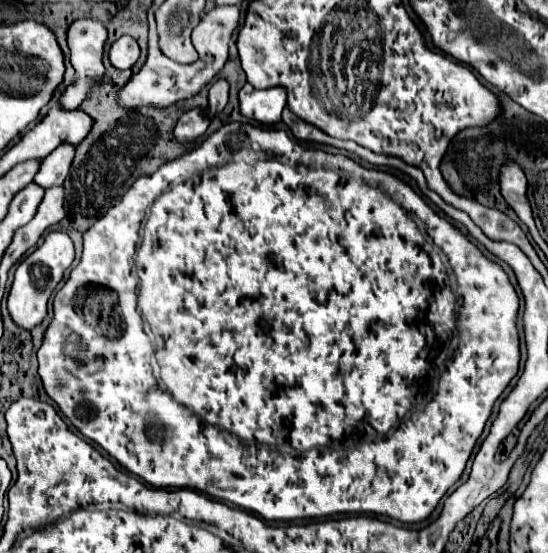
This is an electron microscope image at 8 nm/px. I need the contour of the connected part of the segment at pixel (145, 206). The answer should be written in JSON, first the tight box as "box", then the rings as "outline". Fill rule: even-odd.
{"box":[37,122,521,524],"outline":[[[227,122],[227,124],[223,124],[223,126],[221,126],[221,128],[219,128],[219,130],[217,130],[217,132],[213,132],[213,134],[211,134],[211,136],[207,136],[207,138],[205,138],[205,140],[203,140],[203,142],[199,142],[199,144],[197,144],[197,146],[195,146],[195,148],[191,148],[191,150],[187,150],[187,152],[185,152],[185,154],[181,154],[181,156],[179,156],[179,158],[175,158],[175,160],[171,160],[171,162],[167,162],[167,164],[163,164],[163,166],[161,166],[161,168],[159,168],[159,170],[157,170],[157,172],[153,172],[153,174],[151,174],[151,176],[141,176],[141,178],[139,178],[139,180],[135,180],[135,184],[131,184],[131,188],[129,188],[129,190],[127,190],[127,192],[125,192],[125,194],[123,194],[123,200],[121,200],[121,202],[119,202],[119,204],[115,204],[115,206],[113,206],[113,208],[109,208],[109,210],[107,210],[107,212],[109,212],[109,214],[105,214],[105,216],[103,216],[103,218],[99,218],[99,220],[97,220],[97,222],[95,222],[95,224],[93,224],[93,226],[91,226],[91,228],[89,228],[89,230],[87,230],[87,232],[85,232],[85,234],[83,234],[83,254],[81,254],[81,262],[79,262],[79,264],[77,264],[77,266],[75,266],[75,268],[73,268],[73,270],[71,270],[71,276],[69,276],[69,280],[67,280],[67,282],[65,282],[65,284],[63,284],[63,288],[61,288],[61,290],[59,290],[59,292],[57,292],[57,294],[55,294],[55,298],[53,298],[53,320],[51,320],[51,322],[49,322],[49,326],[47,326],[47,330],[45,330],[45,336],[43,336],[43,344],[41,344],[41,348],[39,348],[39,352],[37,352],[37,360],[39,360],[39,376],[41,376],[41,380],[43,380],[43,388],[45,388],[45,392],[47,392],[47,396],[49,396],[49,398],[51,398],[51,400],[55,400],[55,404],[57,404],[57,406],[59,406],[59,410],[61,410],[61,412],[63,412],[63,416],[67,416],[67,418],[69,418],[69,422],[71,422],[71,424],[73,424],[73,426],[75,426],[75,428],[77,428],[77,430],[79,430],[79,432],[81,432],[81,434],[83,434],[83,436],[85,436],[85,438],[89,438],[89,440],[91,440],[91,442],[95,442],[95,444],[99,444],[99,446],[101,446],[101,448],[103,448],[103,450],[105,450],[105,452],[107,452],[107,454],[109,454],[109,456],[111,456],[111,458],[115,458],[115,460],[117,460],[117,462],[119,462],[119,464],[121,464],[121,466],[123,466],[123,468],[125,468],[125,470],[127,470],[127,472],[131,472],[131,474],[135,474],[135,476],[139,476],[139,478],[141,478],[141,480],[145,480],[145,482],[147,482],[147,484],[151,484],[151,486],[155,486],[155,488],[191,488],[191,490],[199,490],[199,492],[205,492],[205,494],[209,494],[209,496],[213,496],[213,498],[217,498],[217,500],[223,500],[223,502],[229,502],[229,504],[233,504],[233,506],[241,506],[241,508],[245,508],[245,510],[251,510],[251,512],[255,512],[255,514],[259,514],[259,516],[261,516],[261,518],[265,518],[265,520],[283,520],[283,522],[285,522],[285,520],[303,520],[303,518],[325,518],[325,516],[333,516],[333,514],[373,514],[373,516],[383,516],[383,518],[391,518],[391,520],[397,520],[397,522],[403,522],[403,524],[417,524],[417,522],[423,522],[423,520],[427,520],[427,518],[429,518],[429,516],[431,516],[431,514],[433,514],[433,510],[435,510],[435,508],[437,508],[437,504],[439,504],[439,500],[441,500],[441,498],[443,498],[443,496],[445,496],[445,492],[447,492],[447,490],[449,490],[449,488],[451,488],[451,486],[453,486],[453,484],[455,484],[455,482],[457,482],[457,480],[459,480],[459,478],[461,478],[461,474],[463,474],[463,470],[465,470],[465,464],[467,464],[467,460],[469,460],[469,456],[471,456],[471,450],[473,450],[473,446],[475,446],[475,442],[477,442],[477,440],[479,440],[479,436],[481,436],[481,432],[483,432],[483,426],[485,426],[485,422],[487,422],[487,418],[489,418],[489,414],[491,414],[491,408],[493,408],[493,404],[495,404],[495,400],[497,400],[497,398],[499,398],[499,396],[501,396],[501,394],[503,394],[503,390],[505,390],[505,388],[507,388],[507,384],[509,384],[509,380],[511,380],[511,378],[513,378],[513,376],[515,376],[515,374],[517,374],[517,370],[519,370],[519,358],[521,358],[521,354],[519,354],[519,332],[517,332],[517,312],[519,312],[519,296],[517,296],[517,292],[515,292],[515,288],[513,288],[513,284],[511,284],[511,280],[509,280],[509,276],[507,276],[507,274],[505,274],[505,270],[503,270],[503,268],[501,268],[501,266],[499,266],[499,264],[497,264],[497,262],[493,262],[493,260],[489,260],[489,258],[487,258],[487,256],[485,256],[485,254],[483,254],[483,252],[481,252],[481,250],[479,250],[479,248],[477,248],[477,246],[475,246],[475,244],[471,244],[471,242],[469,242],[469,238],[467,238],[467,236],[465,236],[465,234],[463,234],[463,232],[461,232],[461,230],[459,230],[459,228],[457,228],[457,226],[453,226],[453,224],[451,224],[451,222],[449,222],[449,220],[445,220],[445,218],[443,218],[443,216],[439,216],[439,214],[437,214],[437,212],[435,212],[435,210],[433,210],[433,208],[431,208],[431,206],[429,206],[429,204],[427,204],[427,202],[425,202],[425,200],[423,200],[423,198],[421,198],[421,196],[419,196],[419,194],[417,194],[417,192],[415,192],[415,190],[413,190],[413,188],[411,188],[411,186],[409,186],[409,184],[407,184],[407,182],[403,182],[403,180],[401,180],[401,178],[397,178],[397,176],[393,176],[393,174],[389,174],[389,172],[381,172],[381,170],[373,170],[373,168],[361,168],[361,166],[359,166],[359,164],[357,164],[357,162],[353,162],[353,160],[351,160],[351,158],[347,158],[347,156],[345,156],[345,158],[343,158],[343,156],[333,156],[333,158],[335,158],[335,160],[333,160],[333,162],[335,162],[335,164],[339,164],[339,166],[325,166],[325,164],[327,164],[327,160],[329,160],[329,156],[327,156],[327,152],[325,152],[325,154],[323,154],[323,150],[317,150],[317,148],[311,148],[311,146],[303,146],[303,144],[301,144],[301,142],[297,142],[297,140],[293,140],[293,138],[291,138],[291,136],[289,136],[289,134],[287,134],[287,132],[285,132],[285,130],[275,130],[275,128],[267,128],[267,126],[255,126],[255,124],[251,124],[251,122]],[[237,154],[249,154],[249,158],[251,158],[251,160],[249,160],[249,162],[239,162],[239,160],[233,160],[233,156],[237,156]],[[415,218],[419,218],[419,220],[421,220],[421,222],[423,222],[423,224],[425,224],[425,230],[421,230],[421,228],[419,228],[419,224],[417,224],[417,222],[415,222]],[[435,246],[439,246],[439,250],[445,250],[445,254],[447,254],[447,258],[449,258],[449,264],[451,264],[451,268],[453,268],[453,276],[455,276],[455,280],[457,280],[457,282],[459,282],[459,298],[461,298],[461,300],[459,300],[459,316],[457,316],[457,312],[455,312],[455,306],[457,306],[457,296],[455,296],[455,294],[453,294],[453,292],[451,292],[451,288],[449,288],[449,286],[447,286],[447,284],[445,284],[445,282],[447,282],[447,278],[449,278],[449,276],[447,276],[447,270],[445,270],[445,264],[443,264],[443,260],[441,260],[441,256],[439,256],[439,250],[435,250]],[[141,278],[143,278],[143,284],[141,284],[141,286],[139,286],[139,290],[137,290],[137,282],[139,282],[139,280],[141,280]],[[125,294],[135,294],[135,296],[137,296],[137,310],[139,310],[139,312],[137,312],[137,310],[135,310],[135,312],[133,312],[133,304],[131,304],[131,306],[123,306],[123,304],[127,304],[127,296],[125,296]],[[71,296],[75,296],[75,316],[77,316],[77,318],[75,318],[75,328],[71,328]],[[455,316],[457,316],[457,330],[459,330],[459,346],[457,346],[457,350],[455,350],[455,354],[453,354],[453,358],[451,358],[451,362],[447,362],[447,358],[445,358],[445,364],[447,364],[447,374],[443,374],[443,378],[441,378],[441,382],[439,382],[439,388],[437,388],[437,392],[435,392],[435,394],[433,394],[433,384],[435,384],[435,380],[433,380],[433,378],[435,378],[435,374],[437,374],[437,370],[441,370],[441,372],[443,372],[443,368],[441,368],[441,366],[439,366],[439,364],[437,364],[437,358],[439,358],[439,356],[437,356],[437,354],[445,354],[445,356],[447,356],[447,350],[449,350],[449,346],[451,346],[451,340],[453,340],[453,332],[455,332]],[[117,318],[121,318],[121,320],[123,320],[123,322],[121,322],[121,324],[123,324],[123,330],[119,330],[119,332],[117,332],[117,326],[115,326],[115,324],[117,324]],[[69,336],[71,336],[71,348],[79,348],[79,356],[71,356],[71,348],[65,348],[65,342],[67,342],[67,338],[69,338]],[[497,354],[503,354],[503,360],[501,360],[501,362],[497,362]]]}

